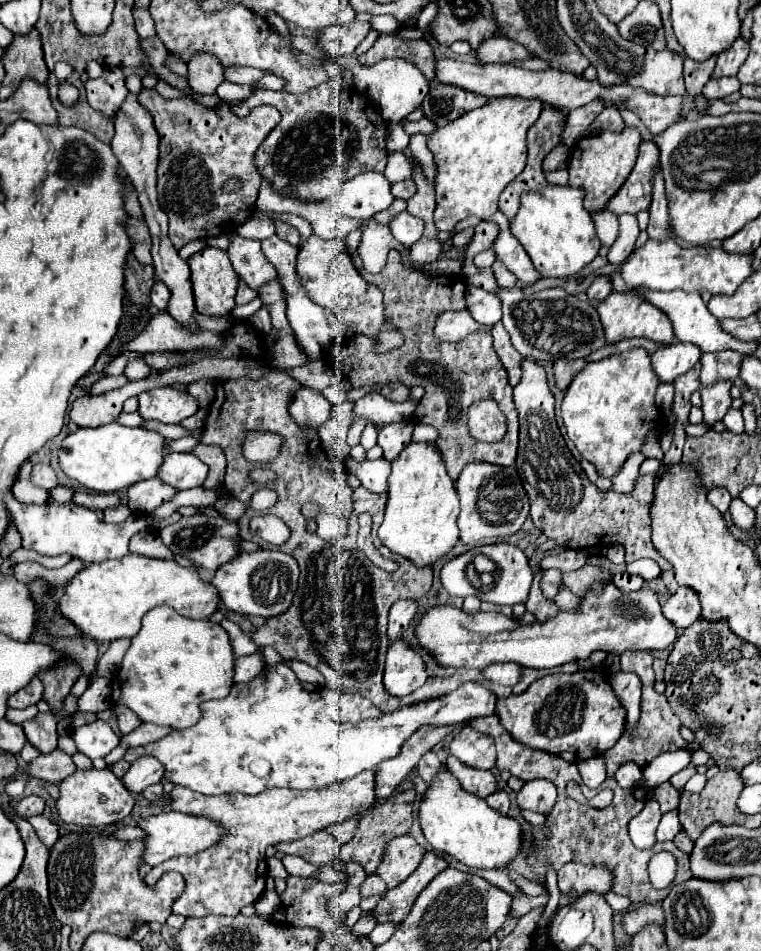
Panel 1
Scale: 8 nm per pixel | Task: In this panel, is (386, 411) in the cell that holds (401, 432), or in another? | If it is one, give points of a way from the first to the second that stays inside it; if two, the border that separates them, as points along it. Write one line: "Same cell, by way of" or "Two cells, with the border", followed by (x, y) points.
Two cells, with the border (378, 431), (386, 427), (386, 425), (391, 425), (395, 422), (411, 420)

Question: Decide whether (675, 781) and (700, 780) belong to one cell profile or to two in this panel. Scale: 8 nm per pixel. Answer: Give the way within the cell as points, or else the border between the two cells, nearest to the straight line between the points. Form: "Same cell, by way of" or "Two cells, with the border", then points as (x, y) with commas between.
Two cells, with the border (682, 791), (683, 788), (686, 786), (686, 783), (688, 783), (688, 781), (690, 781), (690, 779), (694, 777), (694, 775), (697, 772)

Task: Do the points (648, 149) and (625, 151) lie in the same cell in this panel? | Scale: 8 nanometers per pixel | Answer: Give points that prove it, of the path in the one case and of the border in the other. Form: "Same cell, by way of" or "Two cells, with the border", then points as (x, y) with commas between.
Two cells, with the border (607, 210), (610, 199), (618, 193), (621, 186), (628, 180), (629, 174), (634, 170), (639, 146), (643, 140)

